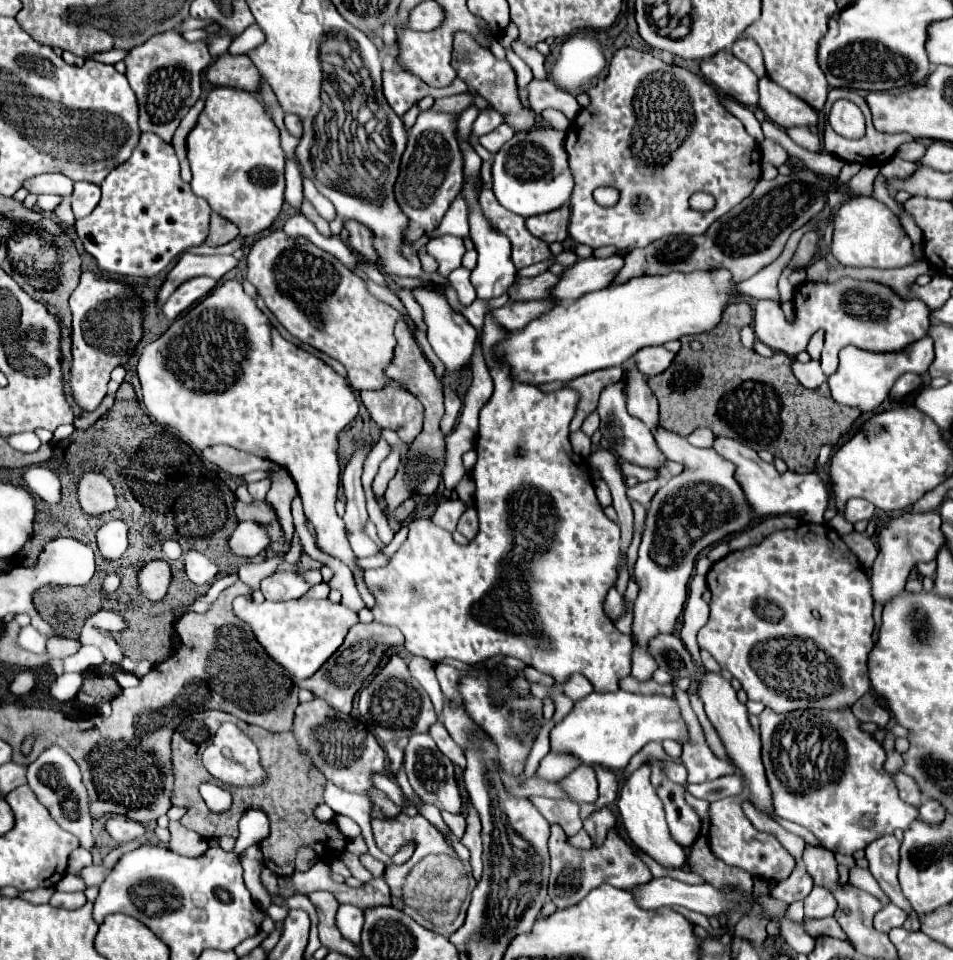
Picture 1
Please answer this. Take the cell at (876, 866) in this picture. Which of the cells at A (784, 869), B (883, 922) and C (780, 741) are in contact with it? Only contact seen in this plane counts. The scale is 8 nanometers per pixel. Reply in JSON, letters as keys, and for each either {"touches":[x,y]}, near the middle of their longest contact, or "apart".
{"A":"apart","B":{"touches":[902,909]},"C":{"touches":[876,839]}}

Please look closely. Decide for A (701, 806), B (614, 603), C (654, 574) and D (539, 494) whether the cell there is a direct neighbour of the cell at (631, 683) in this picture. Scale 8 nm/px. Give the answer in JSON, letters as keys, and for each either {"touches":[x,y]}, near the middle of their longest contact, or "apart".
{"A":"apart","B":"apart","C":{"touches":[639,679]},"D":{"touches":[620,679]}}

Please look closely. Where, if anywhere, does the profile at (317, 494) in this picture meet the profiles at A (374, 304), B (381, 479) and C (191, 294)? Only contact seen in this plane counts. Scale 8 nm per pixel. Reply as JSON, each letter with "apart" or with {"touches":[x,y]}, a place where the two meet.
{"A":{"touches":[349,383]},"B":"apart","C":{"touches":[194,304]}}

